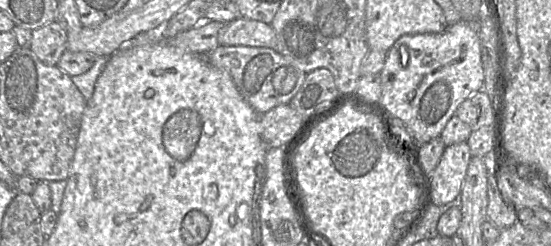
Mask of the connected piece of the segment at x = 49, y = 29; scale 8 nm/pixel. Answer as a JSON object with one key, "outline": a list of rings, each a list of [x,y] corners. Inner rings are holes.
{"outline":[[[57,21],[50,22],[32,31],[30,48],[45,65],[57,65],[66,51],[67,34]]]}

